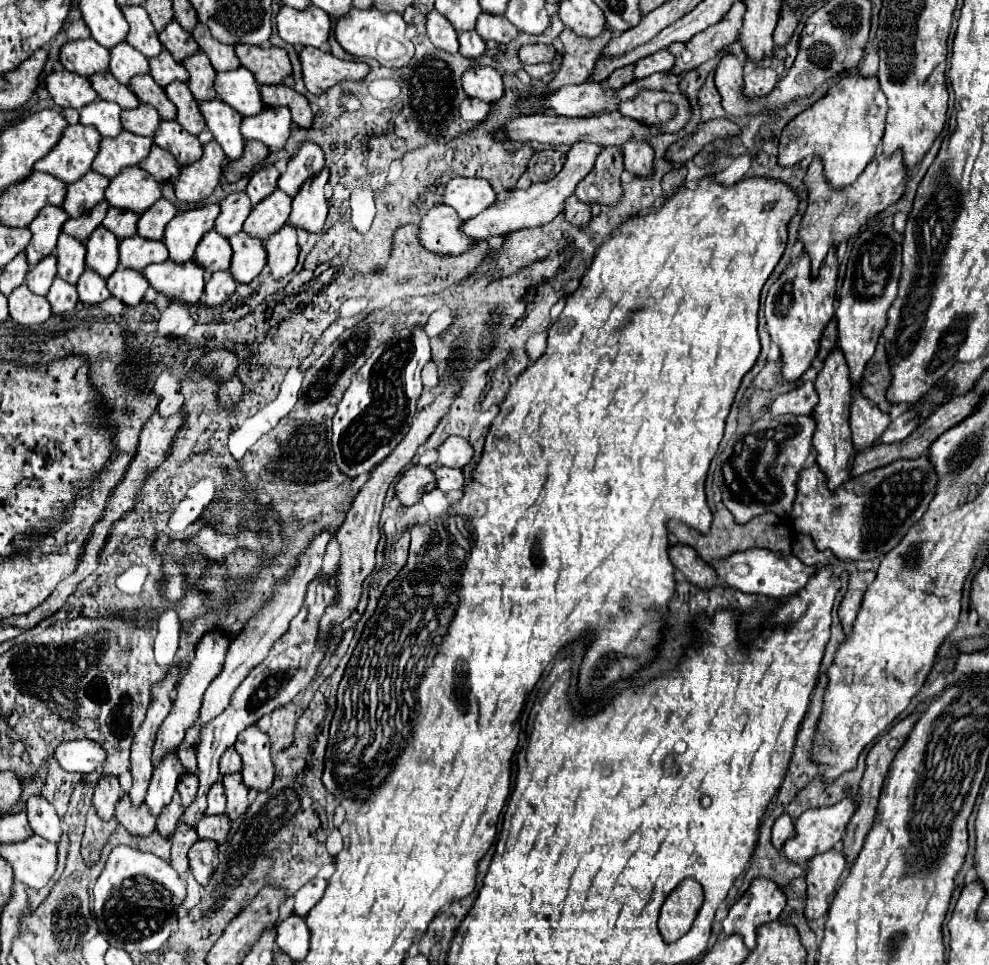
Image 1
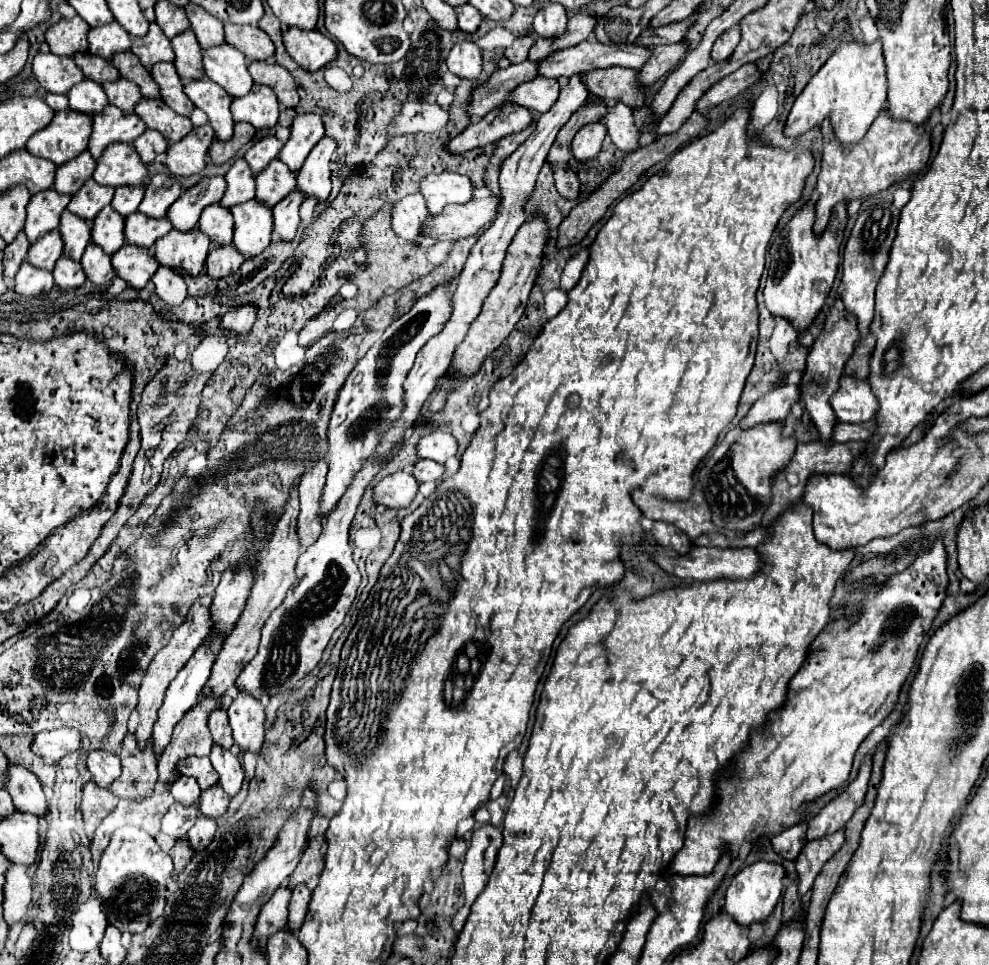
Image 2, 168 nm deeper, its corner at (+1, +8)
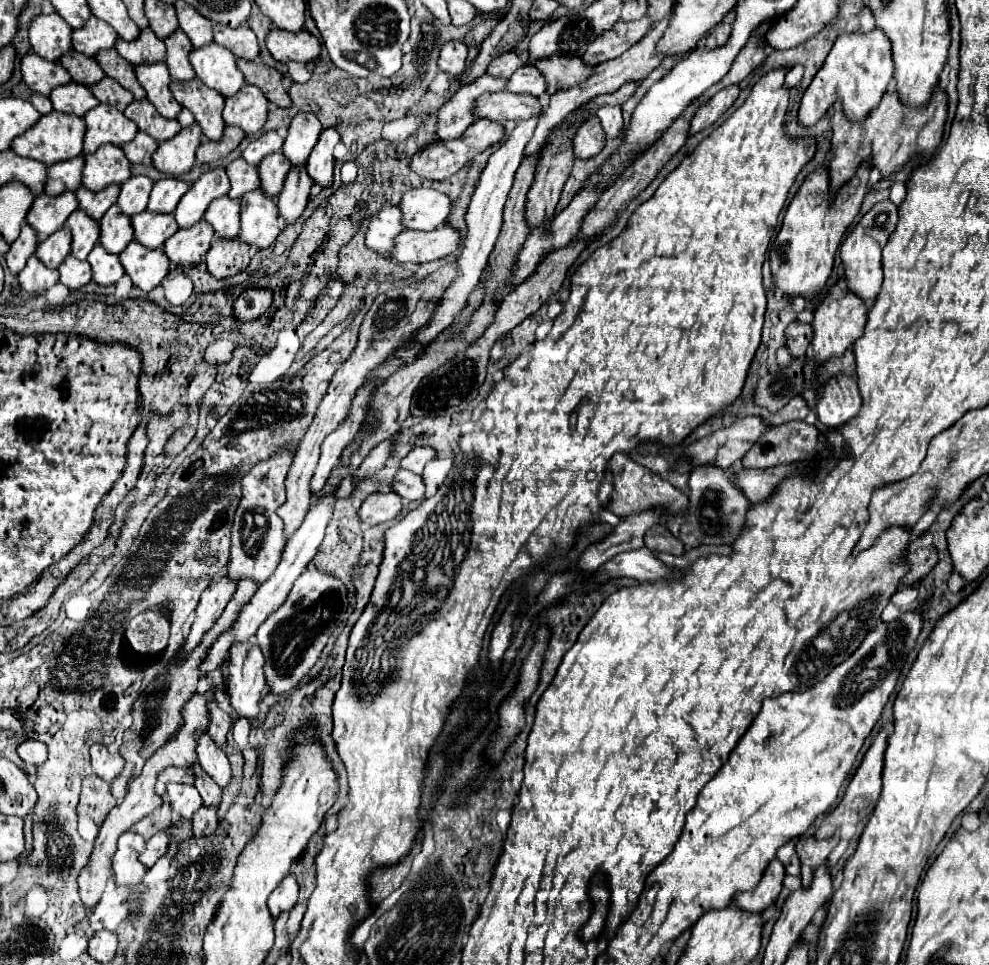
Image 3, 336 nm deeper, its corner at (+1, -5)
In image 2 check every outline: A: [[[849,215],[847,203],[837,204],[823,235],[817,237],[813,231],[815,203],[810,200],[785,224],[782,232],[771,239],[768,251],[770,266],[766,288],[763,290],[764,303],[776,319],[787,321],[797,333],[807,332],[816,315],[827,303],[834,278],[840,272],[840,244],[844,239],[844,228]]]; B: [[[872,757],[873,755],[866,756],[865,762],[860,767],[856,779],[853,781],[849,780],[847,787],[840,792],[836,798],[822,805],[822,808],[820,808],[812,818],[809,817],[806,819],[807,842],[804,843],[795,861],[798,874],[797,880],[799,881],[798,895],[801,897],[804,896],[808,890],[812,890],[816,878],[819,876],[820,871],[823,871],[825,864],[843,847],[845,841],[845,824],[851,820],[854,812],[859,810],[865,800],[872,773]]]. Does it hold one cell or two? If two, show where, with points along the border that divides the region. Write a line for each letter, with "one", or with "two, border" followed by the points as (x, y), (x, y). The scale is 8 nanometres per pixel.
A: one
B: two, border (844, 829), (840, 828), (828, 835), (807, 841)

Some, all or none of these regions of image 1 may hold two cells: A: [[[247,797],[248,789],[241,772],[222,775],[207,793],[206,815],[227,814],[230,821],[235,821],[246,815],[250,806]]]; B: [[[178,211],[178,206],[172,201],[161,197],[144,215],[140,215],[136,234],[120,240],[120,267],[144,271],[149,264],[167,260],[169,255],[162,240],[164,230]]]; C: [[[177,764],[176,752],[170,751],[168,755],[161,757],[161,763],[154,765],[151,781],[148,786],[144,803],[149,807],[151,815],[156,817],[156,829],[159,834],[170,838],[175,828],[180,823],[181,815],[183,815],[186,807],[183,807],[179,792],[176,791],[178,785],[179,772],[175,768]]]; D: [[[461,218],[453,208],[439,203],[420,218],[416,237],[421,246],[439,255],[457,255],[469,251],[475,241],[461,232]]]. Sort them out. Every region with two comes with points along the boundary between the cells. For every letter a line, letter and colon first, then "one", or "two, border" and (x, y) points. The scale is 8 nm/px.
A: two, border (221, 780), (224, 788), (226, 813)
B: two, border (136, 233), (146, 238), (161, 240)
C: two, border (176, 791), (166, 805), (156, 817)
D: one

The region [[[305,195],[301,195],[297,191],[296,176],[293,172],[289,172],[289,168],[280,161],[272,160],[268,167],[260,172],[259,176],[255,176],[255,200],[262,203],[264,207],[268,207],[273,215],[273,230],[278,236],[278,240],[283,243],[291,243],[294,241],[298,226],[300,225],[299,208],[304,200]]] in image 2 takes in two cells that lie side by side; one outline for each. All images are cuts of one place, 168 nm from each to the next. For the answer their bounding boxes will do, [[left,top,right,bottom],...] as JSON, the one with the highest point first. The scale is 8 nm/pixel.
[[255,159,296,209],[271,189,305,243]]

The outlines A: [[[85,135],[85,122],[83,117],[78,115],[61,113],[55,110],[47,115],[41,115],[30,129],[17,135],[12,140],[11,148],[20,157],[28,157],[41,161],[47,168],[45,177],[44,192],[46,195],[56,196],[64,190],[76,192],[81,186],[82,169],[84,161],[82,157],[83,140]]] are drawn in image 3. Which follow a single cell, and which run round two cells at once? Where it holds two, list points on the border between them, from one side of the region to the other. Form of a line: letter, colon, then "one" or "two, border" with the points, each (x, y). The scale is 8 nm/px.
A: two, border (81, 154), (67, 157), (64, 160), (54, 161), (47, 168)

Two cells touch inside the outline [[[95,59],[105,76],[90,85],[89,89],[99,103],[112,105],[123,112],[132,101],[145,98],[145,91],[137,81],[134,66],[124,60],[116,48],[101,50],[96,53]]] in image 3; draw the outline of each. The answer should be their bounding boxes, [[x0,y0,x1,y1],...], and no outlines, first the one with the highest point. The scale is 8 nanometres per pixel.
[[95,48,145,100],[90,76,134,111]]

